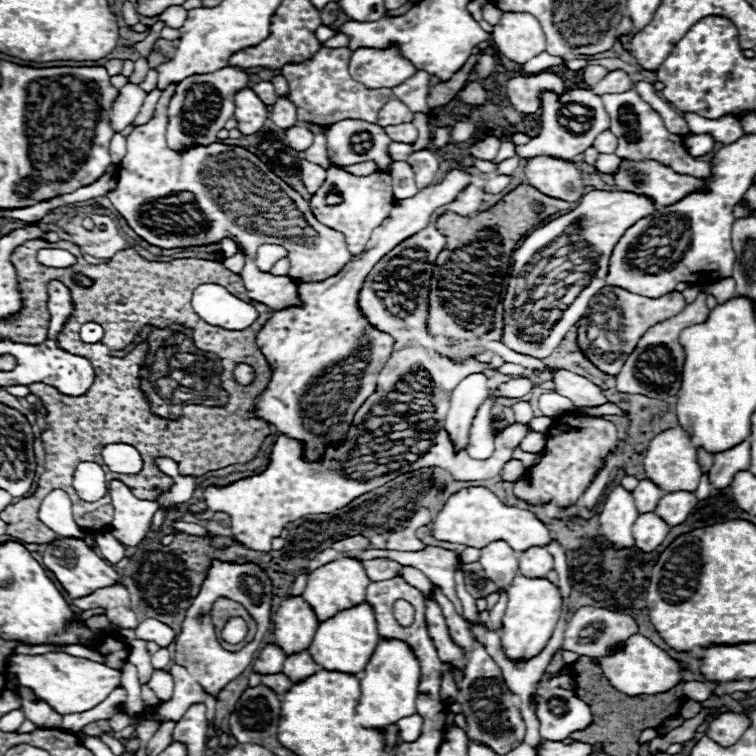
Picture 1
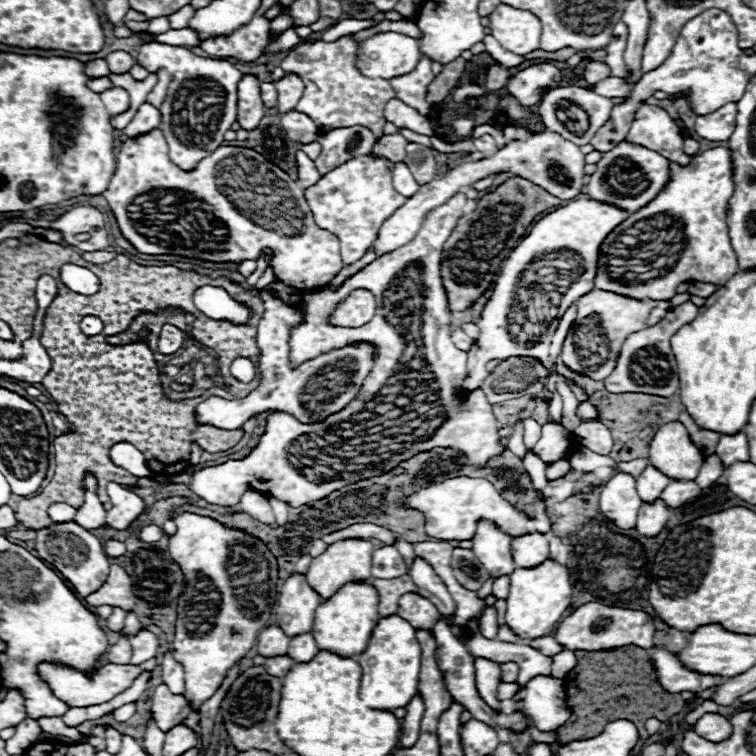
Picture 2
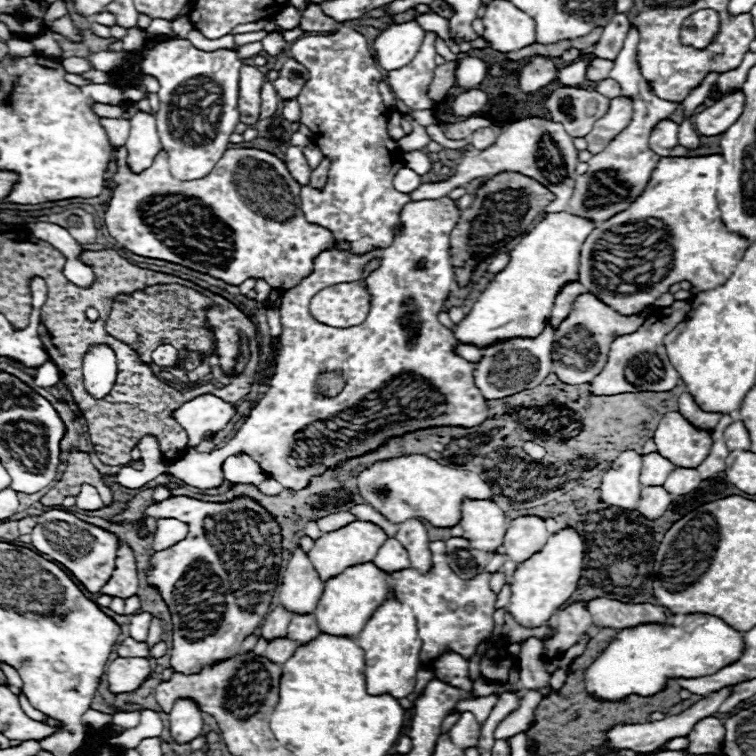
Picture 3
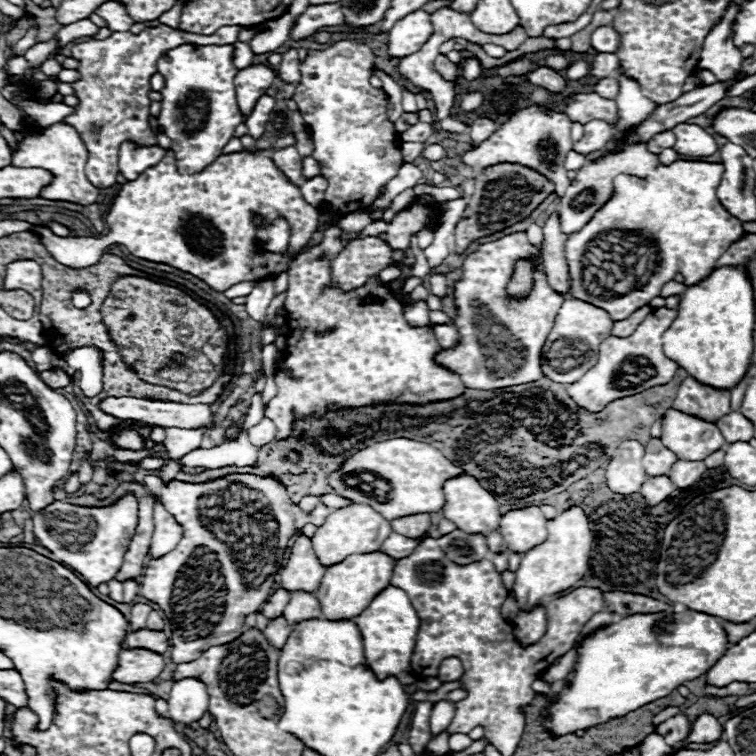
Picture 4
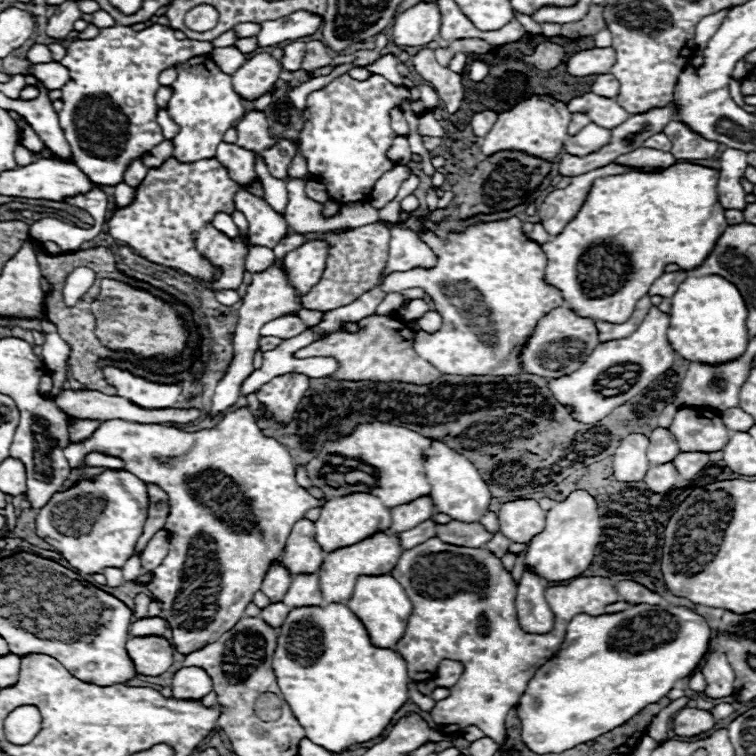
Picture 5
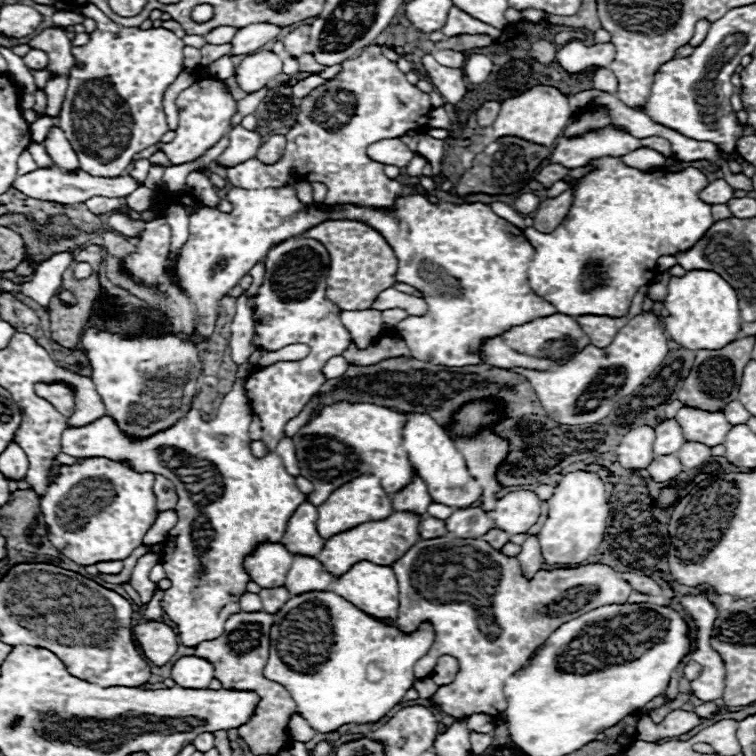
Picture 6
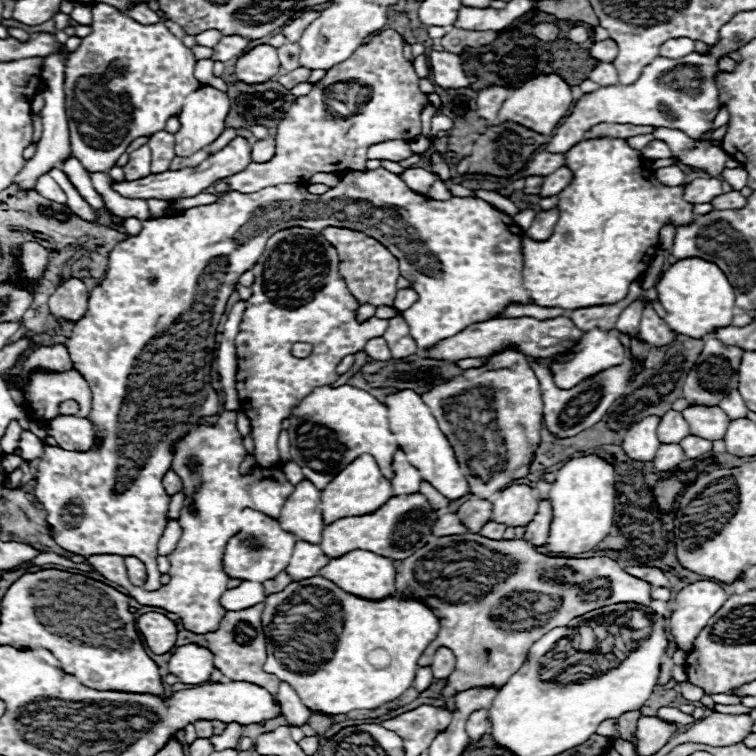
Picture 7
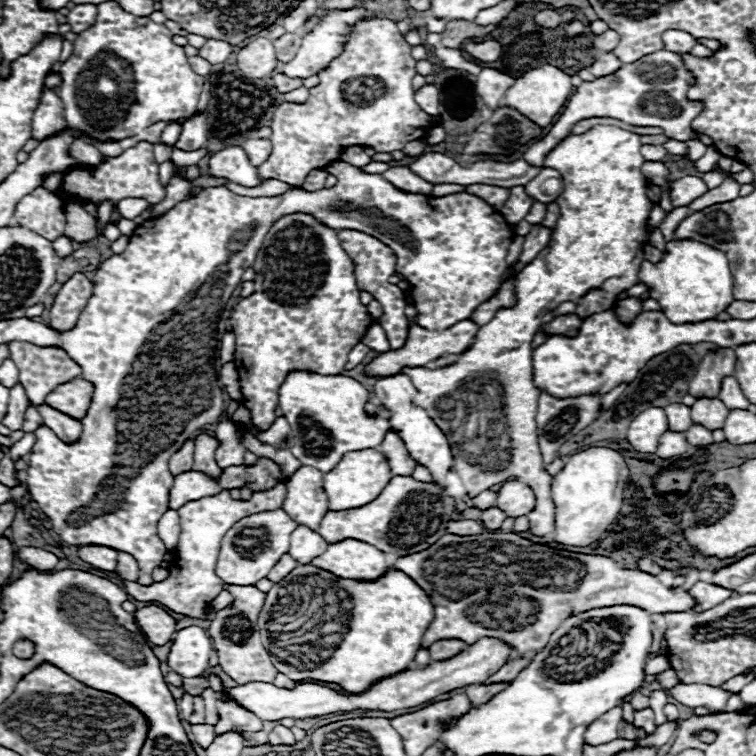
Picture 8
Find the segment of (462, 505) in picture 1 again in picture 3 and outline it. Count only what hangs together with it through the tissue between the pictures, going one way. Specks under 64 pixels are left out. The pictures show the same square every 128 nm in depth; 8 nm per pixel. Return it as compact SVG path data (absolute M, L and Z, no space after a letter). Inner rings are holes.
M410 454L410 456L388 458L388 460L376 462L374 466L370 466L358 474L356 484L358 484L358 494L392 524L400 524L408 518L424 518L432 526L454 526L460 522L460 502L464 496L468 496L468 498L492 498L488 484L478 474L468 472L468 470L442 466L438 460L428 458L424 454Z

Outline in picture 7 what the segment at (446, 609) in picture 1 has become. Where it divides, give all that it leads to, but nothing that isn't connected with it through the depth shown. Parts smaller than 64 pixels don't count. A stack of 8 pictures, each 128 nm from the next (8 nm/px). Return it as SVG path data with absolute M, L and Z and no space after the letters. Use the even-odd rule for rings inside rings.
M400 448L392 456L392 470L394 470L392 478L394 494L410 494L420 490L420 480L422 480L420 472L406 460L406 454Z

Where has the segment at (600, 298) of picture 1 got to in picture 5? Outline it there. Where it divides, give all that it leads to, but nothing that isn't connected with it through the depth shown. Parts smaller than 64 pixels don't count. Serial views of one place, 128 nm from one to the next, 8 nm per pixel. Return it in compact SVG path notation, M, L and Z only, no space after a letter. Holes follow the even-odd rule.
M556 308L538 320L534 332L526 340L522 348L520 362L522 370L530 374L538 374L542 378L560 378L562 374L570 374L590 356L590 352L598 346L598 330L592 318L582 318L570 312L568 308ZM562 340L562 342L560 342Z

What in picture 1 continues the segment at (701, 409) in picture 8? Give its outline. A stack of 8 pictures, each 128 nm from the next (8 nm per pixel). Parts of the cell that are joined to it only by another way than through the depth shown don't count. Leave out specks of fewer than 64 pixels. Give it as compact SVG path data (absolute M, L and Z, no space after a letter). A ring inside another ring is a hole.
M680 426L664 430L652 438L650 448L646 450L644 470L646 470L646 476L666 492L678 492L678 490L694 492L702 476L702 470L698 468L698 462L696 462L696 450L690 444L688 434Z

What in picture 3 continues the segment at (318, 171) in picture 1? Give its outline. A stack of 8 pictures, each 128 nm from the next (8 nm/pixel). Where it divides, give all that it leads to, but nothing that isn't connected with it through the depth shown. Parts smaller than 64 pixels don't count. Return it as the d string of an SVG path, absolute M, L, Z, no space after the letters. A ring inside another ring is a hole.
M290 146L290 148L286 150L284 162L286 162L286 166L288 166L288 172L294 176L294 180L298 180L298 184L304 186L304 184L310 182L312 170L310 170L310 166L308 166L304 154L302 154L302 148Z

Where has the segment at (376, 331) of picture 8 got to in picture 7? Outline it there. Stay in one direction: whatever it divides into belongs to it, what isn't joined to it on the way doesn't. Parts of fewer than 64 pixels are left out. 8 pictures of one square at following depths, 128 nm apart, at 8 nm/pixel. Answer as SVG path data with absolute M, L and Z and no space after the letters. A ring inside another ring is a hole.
M626 138L582 140L564 156L564 166L572 170L572 182L558 194L560 218L554 226L554 234L544 242L533 241L526 235L522 237L522 286L534 304L546 308L558 306L564 310L576 310L618 302L626 296L630 282L646 272L650 258L658 250L660 228L668 220L672 220L676 226L688 224L694 218L692 204L682 200L684 186L668 188L660 184L654 174L642 166L640 150L630 148ZM378 336L376 340L368 340L366 346L364 346L364 352L374 358L374 360L380 360L380 362L390 362L392 360L392 352L386 344L386 340L382 336ZM506 348L492 358L484 358L484 366L466 368L460 376L454 376L442 384L434 384L424 392L424 400L430 412L438 420L442 432L450 440L456 460L470 484L470 494L478 498L490 498L494 492L502 490L502 478L514 480L518 476L530 474L530 464L536 456L542 430L542 394L534 370L528 364L528 356L514 348ZM538 498L538 514L530 522L530 526L526 526L524 540L530 542L532 546L542 546L548 538L550 522L552 522L552 504L550 504L550 500Z

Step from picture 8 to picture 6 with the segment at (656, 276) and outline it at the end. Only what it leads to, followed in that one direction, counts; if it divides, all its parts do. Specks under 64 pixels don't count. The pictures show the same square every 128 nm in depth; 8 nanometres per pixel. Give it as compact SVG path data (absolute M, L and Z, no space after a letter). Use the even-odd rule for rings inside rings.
M690 270L684 276L670 276L668 296L662 306L668 310L666 330L674 342L690 350L716 350L740 334L740 308L734 288L710 270Z

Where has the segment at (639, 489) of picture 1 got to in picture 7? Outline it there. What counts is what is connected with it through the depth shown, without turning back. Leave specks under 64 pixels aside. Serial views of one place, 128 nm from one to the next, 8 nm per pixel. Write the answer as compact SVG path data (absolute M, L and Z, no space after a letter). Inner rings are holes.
M670 410L670 412L666 412L666 416L662 416L662 422L658 426L658 440L662 444L680 442L688 434L690 434L690 428L688 428L688 424L680 412Z

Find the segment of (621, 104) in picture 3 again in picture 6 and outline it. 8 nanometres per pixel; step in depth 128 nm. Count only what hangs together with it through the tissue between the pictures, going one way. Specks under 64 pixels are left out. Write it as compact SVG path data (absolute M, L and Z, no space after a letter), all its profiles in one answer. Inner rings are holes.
M610 126L600 132L592 132L582 138L574 138L574 140L562 138L546 162L548 164L566 164L566 168L580 168L590 158L622 156L626 152L632 152L634 148L642 148L640 138L634 138L624 132L616 132Z

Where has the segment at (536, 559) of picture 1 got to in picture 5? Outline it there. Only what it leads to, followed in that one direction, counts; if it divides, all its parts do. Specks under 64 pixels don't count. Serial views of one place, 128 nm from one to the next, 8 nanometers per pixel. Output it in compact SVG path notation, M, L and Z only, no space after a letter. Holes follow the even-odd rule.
M512 500L504 502L498 510L500 532L512 542L528 542L538 532L542 532L546 512L538 506L536 500Z

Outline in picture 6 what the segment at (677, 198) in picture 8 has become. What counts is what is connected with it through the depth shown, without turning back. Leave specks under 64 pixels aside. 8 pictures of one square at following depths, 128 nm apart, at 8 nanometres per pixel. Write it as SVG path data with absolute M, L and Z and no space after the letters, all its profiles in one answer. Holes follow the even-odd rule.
M714 180L700 192L700 198L708 204L726 204L732 196L732 188L724 180Z

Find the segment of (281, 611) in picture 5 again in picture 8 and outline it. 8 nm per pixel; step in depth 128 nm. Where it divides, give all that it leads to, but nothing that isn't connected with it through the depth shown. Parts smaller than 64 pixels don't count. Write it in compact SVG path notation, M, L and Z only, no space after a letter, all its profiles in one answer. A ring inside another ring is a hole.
M286 554L286 556L282 556L282 560L278 560L278 564L274 564L274 568L268 572L268 578L270 578L272 582L278 582L278 580L282 580L282 576L286 576L294 566L296 566L296 560L294 560L290 554Z

